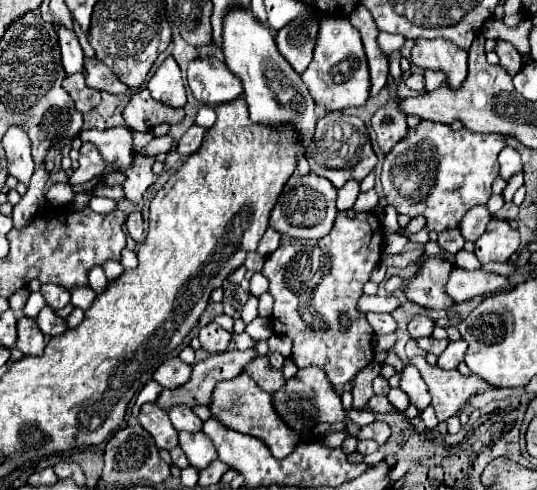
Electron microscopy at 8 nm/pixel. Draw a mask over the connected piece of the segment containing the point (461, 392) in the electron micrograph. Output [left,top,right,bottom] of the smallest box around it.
[410,356,490,422]

